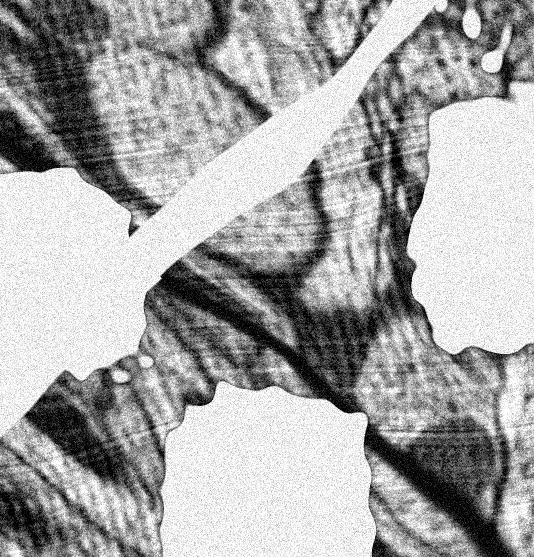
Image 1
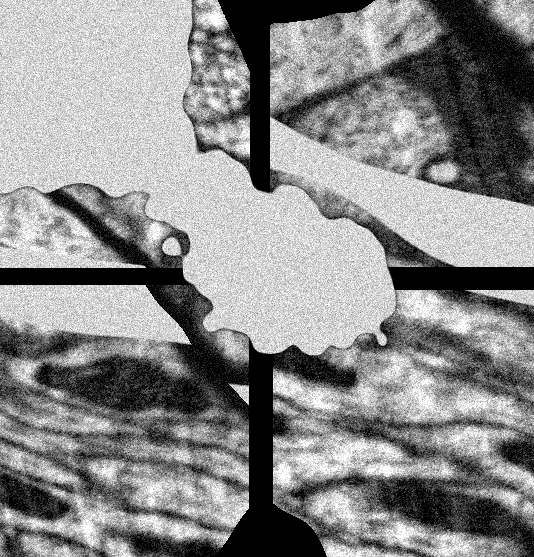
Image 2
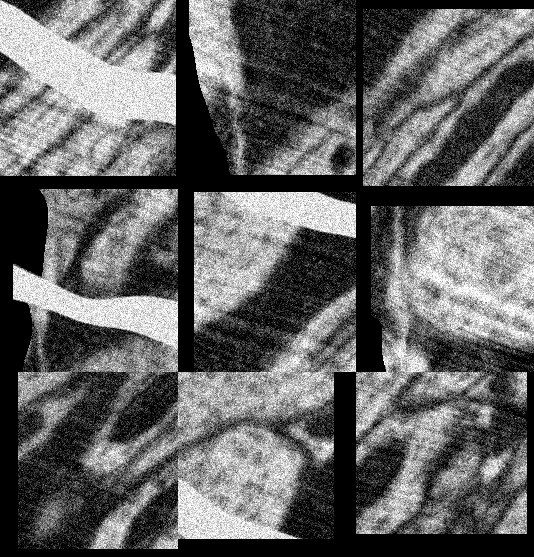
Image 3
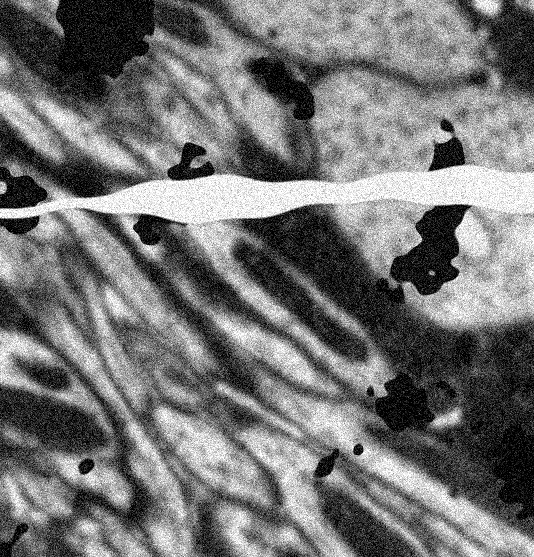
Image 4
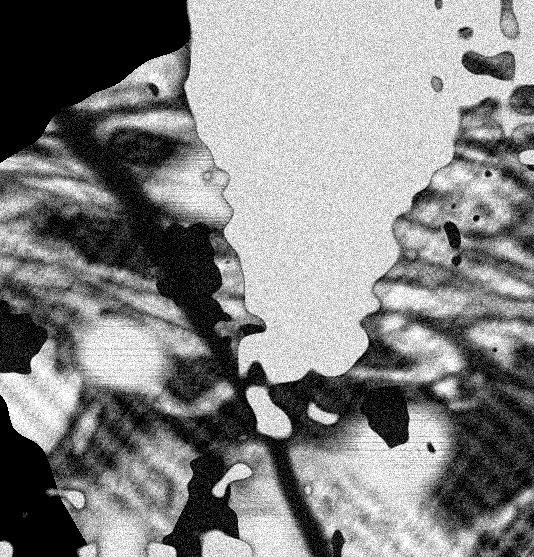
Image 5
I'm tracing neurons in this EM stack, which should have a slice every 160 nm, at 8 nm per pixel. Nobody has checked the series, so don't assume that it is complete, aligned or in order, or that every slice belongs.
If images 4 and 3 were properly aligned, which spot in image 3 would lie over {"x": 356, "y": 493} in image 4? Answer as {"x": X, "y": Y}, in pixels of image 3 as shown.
{"x": 444, "y": 129}

